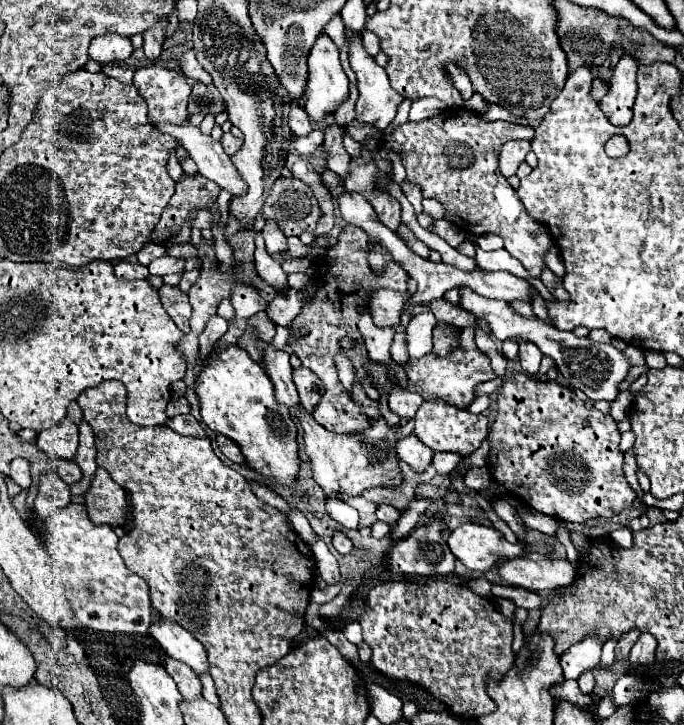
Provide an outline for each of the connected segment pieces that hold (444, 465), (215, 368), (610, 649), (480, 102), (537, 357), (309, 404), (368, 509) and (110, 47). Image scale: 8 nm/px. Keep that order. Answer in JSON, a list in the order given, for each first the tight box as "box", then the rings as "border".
[{"box":[433,453,459,475],"border":[[[433,453],[433,467],[441,475],[449,475],[459,463],[459,455],[455,453]]]},{"box":[195,345,299,485],"border":[[[215,345],[215,351],[209,353],[201,365],[195,381],[195,393],[203,423],[211,431],[233,439],[241,447],[247,465],[271,477],[277,485],[295,485],[293,481],[299,471],[295,421],[291,411],[277,403],[273,383],[263,367],[247,355],[247,351],[237,345],[227,345],[225,349]]]},{"box":[600,638,617,667],"border":[[[613,638],[608,639],[608,641],[604,644],[600,657],[600,664],[604,667],[609,667],[609,665],[613,663],[615,659],[616,645],[617,641]]]},{"box":[464,93,487,114],"border":[[[474,93],[470,99],[464,101],[464,107],[478,114],[483,114],[487,108],[485,99],[479,93]]]},{"box":[515,337,543,375],"border":[[[517,337],[515,339],[517,345],[519,345],[519,363],[523,367],[523,371],[527,375],[535,375],[539,371],[539,365],[541,365],[541,359],[543,359],[543,353],[539,353],[539,347],[527,339],[521,339]]]},{"box":[293,367,323,411],"border":[[[297,367],[293,373],[301,403],[307,411],[313,411],[313,407],[319,403],[321,395],[323,395],[323,383],[321,379],[307,367]]]},{"box":[338,495,377,514],"border":[[[338,495],[339,499],[349,504],[356,509],[360,514],[373,514],[377,509],[377,503],[366,500],[364,497],[348,497],[344,495]]]},{"box":[89,33,133,65],"border":[[[105,33],[95,37],[89,47],[89,57],[101,65],[113,61],[125,61],[131,53],[133,53],[133,45],[129,37],[115,35],[115,33]]]}]

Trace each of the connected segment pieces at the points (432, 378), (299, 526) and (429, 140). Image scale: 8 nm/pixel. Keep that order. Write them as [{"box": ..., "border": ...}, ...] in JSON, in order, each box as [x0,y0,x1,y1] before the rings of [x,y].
[{"box":[405,327,497,409],"border":[[[465,327],[465,329],[461,329],[459,349],[455,349],[445,359],[441,359],[437,355],[425,355],[423,359],[409,359],[409,363],[405,367],[405,373],[409,377],[409,391],[417,391],[419,395],[423,395],[425,401],[429,401],[433,397],[443,397],[451,405],[465,409],[475,397],[473,395],[475,387],[483,381],[497,377],[489,365],[489,357],[477,349],[473,337],[475,337],[473,327]]]},{"box":[289,503,313,543],"border":[[[289,503],[289,521],[291,521],[291,525],[297,529],[297,533],[307,541],[307,543],[313,543],[313,529],[311,529],[311,525],[309,525],[309,521],[307,521],[307,517],[293,505],[293,503]]]},{"box":[381,109,553,277],"border":[[[449,109],[449,113],[439,113],[419,123],[407,121],[399,129],[395,129],[389,137],[381,139],[381,149],[393,151],[395,155],[399,155],[407,171],[405,183],[417,185],[423,197],[439,201],[445,207],[447,221],[461,225],[461,229],[469,231],[471,235],[485,235],[485,233],[499,235],[505,241],[505,249],[523,263],[527,273],[531,277],[541,277],[543,269],[547,269],[545,255],[551,249],[553,239],[541,223],[535,223],[527,215],[517,191],[507,183],[507,179],[499,171],[499,151],[501,151],[501,145],[509,139],[533,139],[533,129],[525,125],[505,123],[505,121],[483,121],[475,113],[467,113],[463,109],[459,111]]]}]

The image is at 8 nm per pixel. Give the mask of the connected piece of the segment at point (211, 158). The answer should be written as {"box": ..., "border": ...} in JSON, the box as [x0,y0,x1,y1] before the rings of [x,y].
{"box":[155,119,245,195],"border":[[[185,119],[181,125],[157,123],[155,127],[161,133],[173,135],[183,145],[183,149],[189,153],[189,157],[197,163],[199,173],[203,177],[215,179],[215,183],[221,189],[227,189],[233,195],[239,195],[245,191],[245,183],[239,177],[229,155],[223,151],[221,143],[217,139],[213,139],[211,135],[201,133],[201,129],[195,127],[189,119]]]}

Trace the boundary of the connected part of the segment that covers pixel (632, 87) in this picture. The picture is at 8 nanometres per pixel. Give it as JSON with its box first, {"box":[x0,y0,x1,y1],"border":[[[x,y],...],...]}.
{"box":[601,53,639,127],"border":[[[625,53],[619,59],[617,67],[613,69],[609,93],[601,99],[603,113],[613,125],[623,127],[633,117],[633,103],[637,97],[637,83],[635,83],[637,67],[639,67],[637,59]]]}

